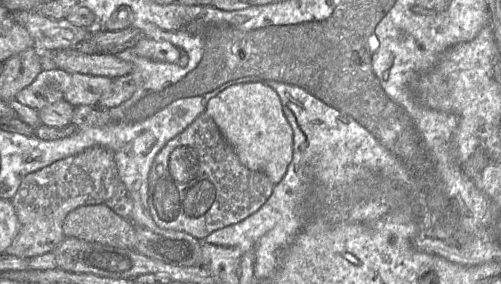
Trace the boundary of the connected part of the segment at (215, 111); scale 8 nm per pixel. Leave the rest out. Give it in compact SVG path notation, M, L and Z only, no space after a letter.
M259 82L229 86L208 101L205 113L215 121L245 167L265 173L275 185L281 181L292 160L293 130L273 88Z

